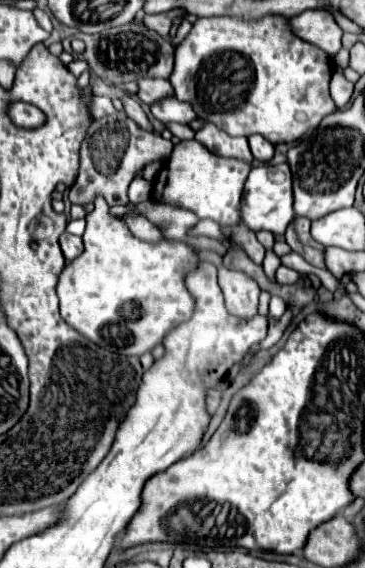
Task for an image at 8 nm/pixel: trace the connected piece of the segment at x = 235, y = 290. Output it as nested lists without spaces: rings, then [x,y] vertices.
[[[219,269],[219,287],[225,295],[225,305],[231,315],[249,317],[257,313],[259,301],[259,285],[253,277],[243,271]]]

